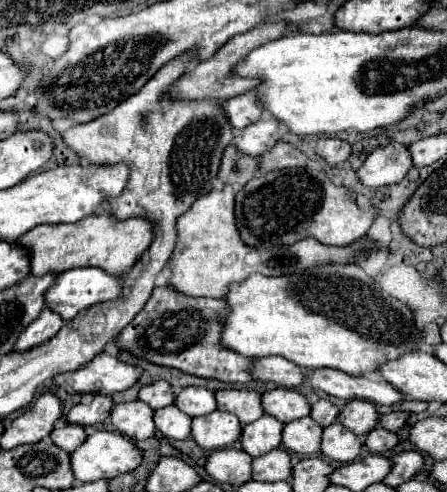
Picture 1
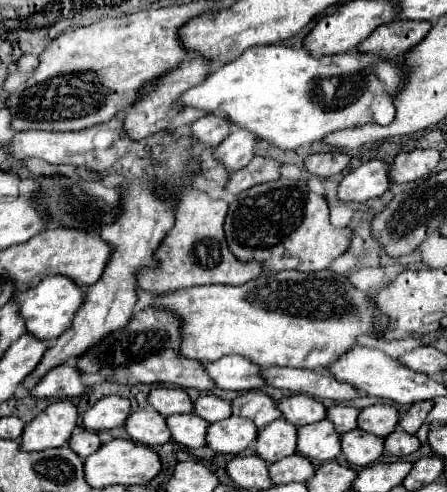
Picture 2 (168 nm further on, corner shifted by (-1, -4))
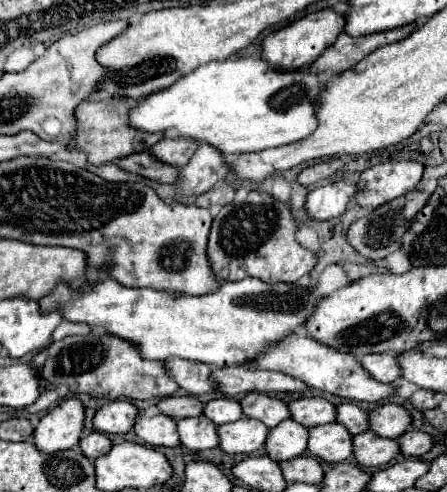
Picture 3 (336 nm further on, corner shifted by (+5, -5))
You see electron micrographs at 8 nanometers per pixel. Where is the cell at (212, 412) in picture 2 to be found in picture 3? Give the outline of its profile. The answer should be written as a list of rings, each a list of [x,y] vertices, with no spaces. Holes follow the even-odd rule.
[[[213,399],[205,405],[205,417],[211,419],[213,423],[221,425],[221,423],[231,423],[231,421],[237,421],[243,417],[243,411],[241,411],[241,405],[237,399]]]

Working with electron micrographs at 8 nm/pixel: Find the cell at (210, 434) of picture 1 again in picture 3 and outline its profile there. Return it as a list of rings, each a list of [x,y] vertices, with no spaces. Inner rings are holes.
[[[245,417],[219,427],[219,447],[231,455],[253,453],[265,445],[267,435],[269,427],[265,427],[265,423]]]

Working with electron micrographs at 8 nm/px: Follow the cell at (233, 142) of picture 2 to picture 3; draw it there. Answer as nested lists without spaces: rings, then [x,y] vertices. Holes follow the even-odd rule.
[[[199,145],[191,161],[181,169],[177,179],[177,193],[179,195],[201,195],[209,191],[215,183],[225,179],[229,169],[225,167],[227,161],[219,151],[209,145]]]

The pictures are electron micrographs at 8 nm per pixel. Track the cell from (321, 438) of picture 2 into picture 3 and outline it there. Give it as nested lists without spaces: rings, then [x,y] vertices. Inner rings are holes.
[[[341,423],[317,425],[309,429],[307,451],[325,463],[339,463],[353,455],[353,437]]]

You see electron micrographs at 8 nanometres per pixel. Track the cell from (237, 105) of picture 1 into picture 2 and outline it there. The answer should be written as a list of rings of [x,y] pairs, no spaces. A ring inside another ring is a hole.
[[[213,114],[203,116],[191,124],[191,134],[203,144],[219,144],[223,142],[223,138],[227,138],[229,132],[231,122],[227,122],[227,118],[219,118]]]

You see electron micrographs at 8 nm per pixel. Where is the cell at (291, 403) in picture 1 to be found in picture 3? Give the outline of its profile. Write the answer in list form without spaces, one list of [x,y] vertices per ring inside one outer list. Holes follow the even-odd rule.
[[[301,397],[289,403],[291,417],[305,427],[315,427],[323,423],[333,423],[337,419],[337,407],[325,397]]]

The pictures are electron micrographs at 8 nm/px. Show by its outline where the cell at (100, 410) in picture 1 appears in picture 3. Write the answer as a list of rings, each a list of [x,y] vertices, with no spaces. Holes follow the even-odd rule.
[[[111,401],[101,407],[93,419],[93,425],[101,433],[129,433],[139,415],[139,409],[131,401]]]

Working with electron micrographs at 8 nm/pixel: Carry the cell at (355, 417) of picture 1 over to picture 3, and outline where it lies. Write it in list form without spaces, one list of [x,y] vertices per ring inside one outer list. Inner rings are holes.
[[[387,403],[373,409],[369,413],[369,421],[371,421],[371,429],[377,435],[387,437],[387,439],[399,439],[409,429],[413,417],[403,405]]]

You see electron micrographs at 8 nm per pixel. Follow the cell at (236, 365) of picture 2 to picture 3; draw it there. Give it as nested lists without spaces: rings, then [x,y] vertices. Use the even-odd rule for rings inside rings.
[[[165,359],[163,361],[165,371],[175,379],[179,389],[191,393],[191,395],[205,395],[213,391],[213,383],[209,383],[209,375],[213,367],[205,363],[193,363],[185,359]]]

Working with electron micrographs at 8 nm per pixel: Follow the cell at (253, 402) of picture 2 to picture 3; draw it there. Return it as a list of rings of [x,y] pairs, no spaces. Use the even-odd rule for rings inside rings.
[[[247,393],[241,399],[243,413],[253,419],[261,419],[267,427],[275,427],[281,421],[289,419],[289,407],[285,401],[277,397],[269,397],[265,393]]]

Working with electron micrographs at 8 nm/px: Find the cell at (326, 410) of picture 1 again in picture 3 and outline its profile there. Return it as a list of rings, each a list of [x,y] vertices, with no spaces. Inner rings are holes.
[[[341,403],[337,407],[337,421],[343,423],[351,435],[359,435],[369,429],[369,413],[355,403]]]

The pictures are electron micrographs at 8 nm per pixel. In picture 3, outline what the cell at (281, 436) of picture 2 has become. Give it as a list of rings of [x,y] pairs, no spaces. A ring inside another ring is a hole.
[[[285,419],[269,431],[265,449],[267,449],[271,459],[287,461],[287,459],[293,459],[293,457],[281,455],[281,453],[305,453],[307,439],[309,439],[307,427],[303,427],[301,423],[297,423],[293,419]]]

